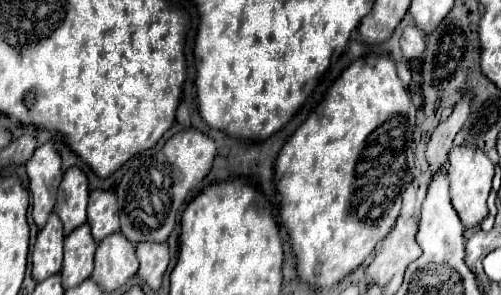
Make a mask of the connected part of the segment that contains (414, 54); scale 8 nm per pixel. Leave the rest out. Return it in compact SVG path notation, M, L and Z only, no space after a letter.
M414 26L404 28L404 34L402 34L400 44L402 44L404 58L410 60L410 62L412 62L412 60L418 60L418 58L424 54L424 50L426 50L426 42L424 42L420 30L414 28Z

